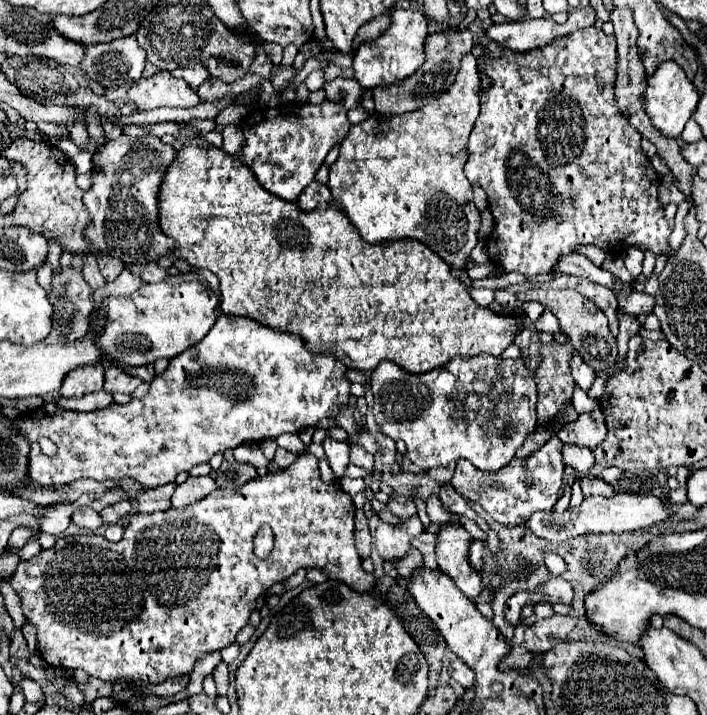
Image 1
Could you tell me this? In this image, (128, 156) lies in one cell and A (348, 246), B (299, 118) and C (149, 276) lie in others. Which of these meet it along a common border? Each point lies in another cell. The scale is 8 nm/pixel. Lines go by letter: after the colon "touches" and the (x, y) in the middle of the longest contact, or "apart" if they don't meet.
A: touches (158, 206)
B: apart
C: touches (141, 263)

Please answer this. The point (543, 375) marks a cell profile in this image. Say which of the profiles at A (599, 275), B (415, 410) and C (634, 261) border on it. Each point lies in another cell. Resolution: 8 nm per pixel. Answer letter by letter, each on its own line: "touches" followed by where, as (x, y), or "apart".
A: apart
B: touches (537, 395)
C: apart

